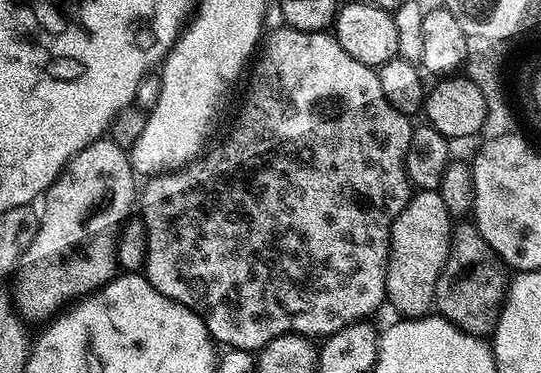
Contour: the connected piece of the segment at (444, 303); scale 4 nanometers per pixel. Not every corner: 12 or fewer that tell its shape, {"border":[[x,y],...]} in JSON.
{"border":[[470,220],[450,232],[436,310],[490,336],[508,267]]}

